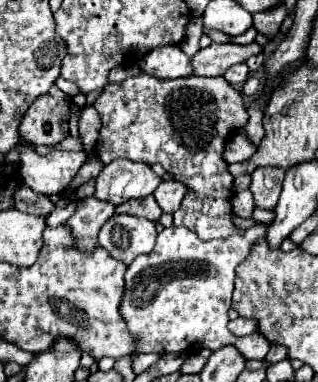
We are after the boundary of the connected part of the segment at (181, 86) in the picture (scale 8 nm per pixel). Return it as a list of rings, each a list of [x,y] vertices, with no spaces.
[[[141,73],[121,83],[107,83],[95,101],[95,109],[103,121],[95,147],[103,165],[119,157],[147,165],[159,163],[175,181],[187,187],[187,197],[173,213],[173,225],[195,231],[203,241],[229,239],[233,233],[243,233],[233,223],[233,175],[223,159],[225,143],[249,119],[243,95],[235,87],[223,77],[155,79]]]

